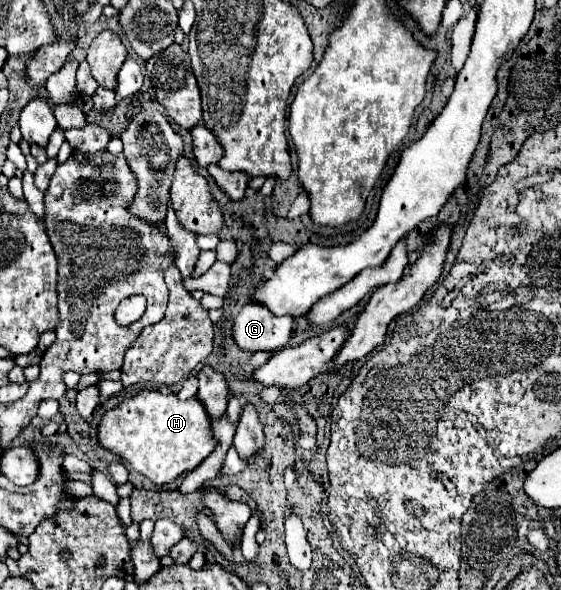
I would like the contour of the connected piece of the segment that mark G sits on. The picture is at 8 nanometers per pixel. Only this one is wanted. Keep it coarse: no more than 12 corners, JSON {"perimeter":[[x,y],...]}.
{"perimeter":[[247,303],[233,319],[243,351],[279,351],[293,317]]}

